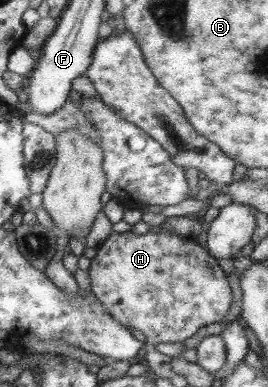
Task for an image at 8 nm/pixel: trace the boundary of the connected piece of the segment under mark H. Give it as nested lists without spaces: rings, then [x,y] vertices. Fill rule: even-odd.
[[[111,230],[107,238],[96,248],[88,267],[91,293],[99,300],[105,312],[123,326],[135,328],[145,336],[145,347],[159,342],[183,342],[199,328],[219,322],[231,304],[231,290],[225,272],[208,251],[197,244],[194,238],[184,238],[170,231],[134,234],[130,230],[117,234]]]

